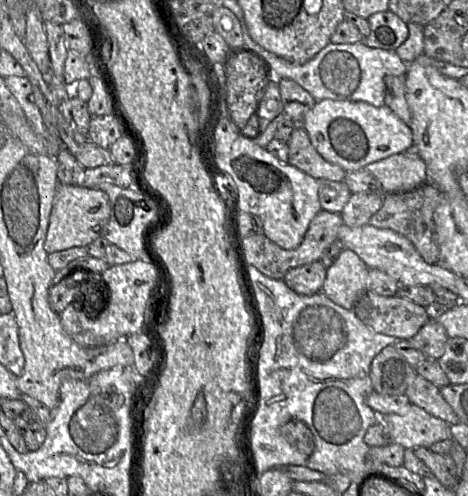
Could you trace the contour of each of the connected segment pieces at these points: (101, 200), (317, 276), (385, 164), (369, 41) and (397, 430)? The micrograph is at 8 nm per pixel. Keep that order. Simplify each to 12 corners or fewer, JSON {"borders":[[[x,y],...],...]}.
{"borders":[[[58,184],[44,249],[86,247],[110,217],[105,192]],[[320,261],[289,269],[283,281],[297,294],[321,291]],[[394,154],[362,170],[386,193],[428,182],[418,154]],[[390,10],[372,14],[362,42],[395,51],[409,36],[407,24]],[[412,403],[379,417],[405,449],[452,439],[450,424]]]}

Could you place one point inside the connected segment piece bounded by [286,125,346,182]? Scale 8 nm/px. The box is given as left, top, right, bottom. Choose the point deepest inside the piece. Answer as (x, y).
(301, 153)

